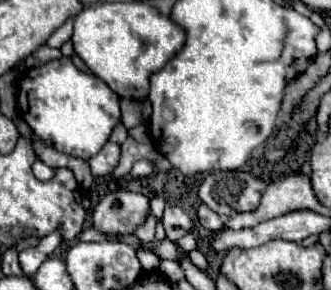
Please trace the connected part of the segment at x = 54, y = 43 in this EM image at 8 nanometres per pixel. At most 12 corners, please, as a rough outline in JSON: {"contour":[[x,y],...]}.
{"contour":[[73,17],[49,37],[49,47],[61,47],[73,35]]}

